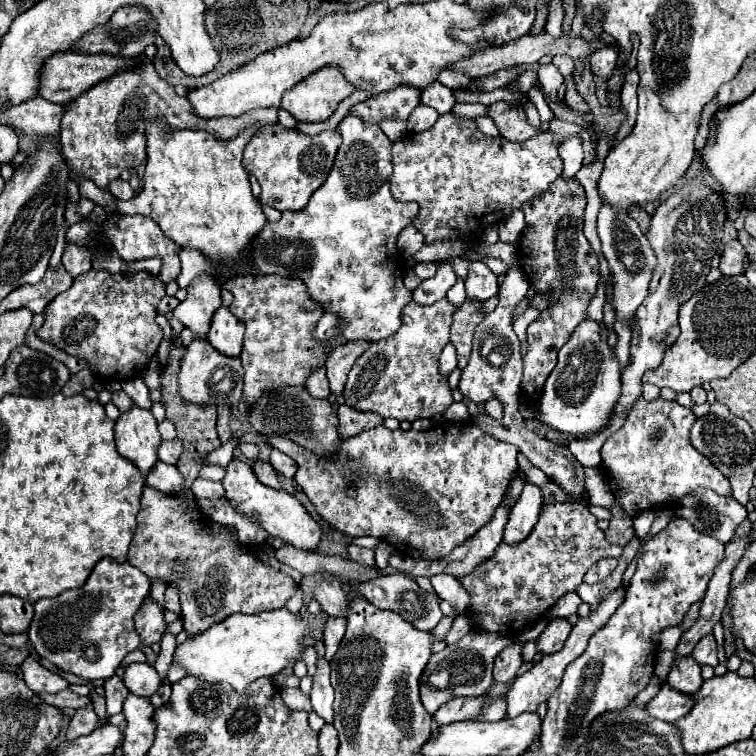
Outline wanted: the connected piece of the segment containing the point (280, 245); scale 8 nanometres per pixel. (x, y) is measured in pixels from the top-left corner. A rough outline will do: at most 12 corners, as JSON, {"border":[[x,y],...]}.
{"border":[[357,116],[309,204],[249,248],[299,278],[343,340],[383,340],[411,302],[391,140]]}

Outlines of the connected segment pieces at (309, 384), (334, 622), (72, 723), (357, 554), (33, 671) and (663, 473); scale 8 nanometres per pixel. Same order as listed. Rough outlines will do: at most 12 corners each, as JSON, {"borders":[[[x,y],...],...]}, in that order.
{"borders":[[[317,368],[305,382],[315,398],[329,398],[325,368]],[[329,618],[325,659],[333,660],[345,634],[345,618]],[[93,706],[79,708],[67,728],[67,740],[91,734],[97,724]],[[347,550],[351,560],[375,564],[373,550]],[[33,658],[21,664],[25,684],[37,694],[69,688],[59,674]],[[637,398],[601,464],[629,516],[729,480],[689,444],[695,414]]]}

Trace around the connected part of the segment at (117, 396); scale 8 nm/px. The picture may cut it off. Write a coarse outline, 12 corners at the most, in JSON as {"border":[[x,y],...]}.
{"border":[[113,390],[113,402],[121,412],[133,406],[123,390]]}

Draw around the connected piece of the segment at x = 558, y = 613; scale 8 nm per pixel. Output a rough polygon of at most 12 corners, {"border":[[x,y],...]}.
{"border":[[576,592],[561,597],[548,616],[567,618],[582,600]]}

